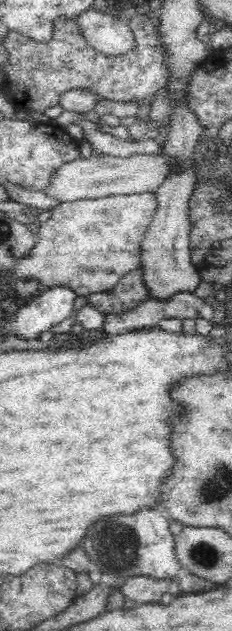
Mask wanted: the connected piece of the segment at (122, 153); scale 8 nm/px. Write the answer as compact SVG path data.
M63 111L52 123L61 128L66 128L69 123L79 125L84 131L84 141L89 142L103 155L125 158L133 157L133 155L157 155L159 151L162 151L159 143L151 138L138 141L124 140L101 131L98 129L100 121L89 121L84 115L75 111Z

